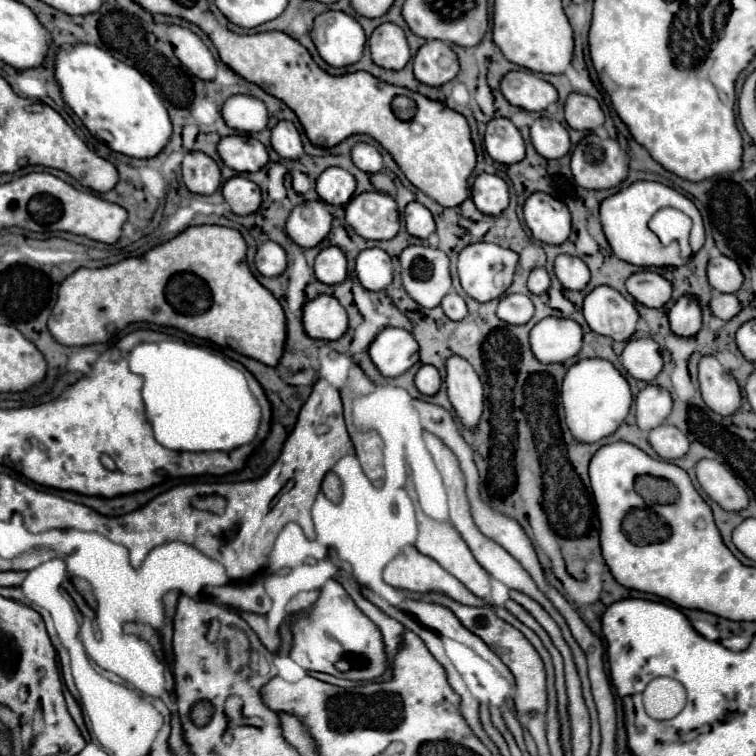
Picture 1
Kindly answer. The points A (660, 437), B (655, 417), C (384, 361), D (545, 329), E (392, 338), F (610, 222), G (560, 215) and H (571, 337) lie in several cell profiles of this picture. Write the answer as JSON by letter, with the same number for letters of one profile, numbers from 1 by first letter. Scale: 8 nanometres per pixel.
{"A":1,"B":2,"C":3,"D":4,"E":3,"F":5,"G":6,"H":4}

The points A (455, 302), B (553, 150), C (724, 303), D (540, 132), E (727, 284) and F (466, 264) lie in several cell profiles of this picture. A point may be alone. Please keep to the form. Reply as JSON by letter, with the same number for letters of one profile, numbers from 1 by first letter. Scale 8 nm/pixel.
{"A":1,"B":2,"C":3,"D":2,"E":4,"F":5}

